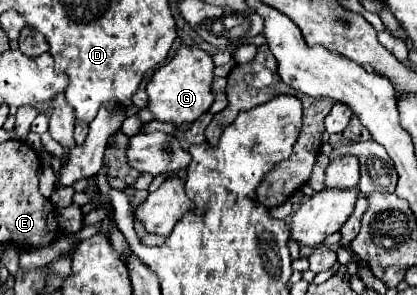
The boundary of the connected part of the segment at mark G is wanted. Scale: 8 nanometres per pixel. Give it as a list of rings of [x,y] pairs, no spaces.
[[[181,46],[167,64],[155,70],[153,78],[145,88],[149,96],[147,108],[151,110],[153,118],[163,124],[183,126],[195,122],[201,114],[205,114],[213,104],[213,94],[211,94],[213,68],[215,64],[207,52],[195,46]]]

